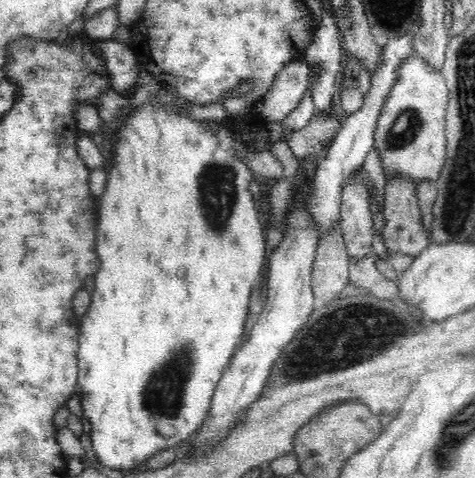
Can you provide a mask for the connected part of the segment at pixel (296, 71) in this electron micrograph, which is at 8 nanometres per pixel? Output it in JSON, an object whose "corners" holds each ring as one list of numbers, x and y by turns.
{"corners":[[304,56,283,64,272,89,258,102,257,109,269,123,282,123,299,106,309,86,310,64]]}

